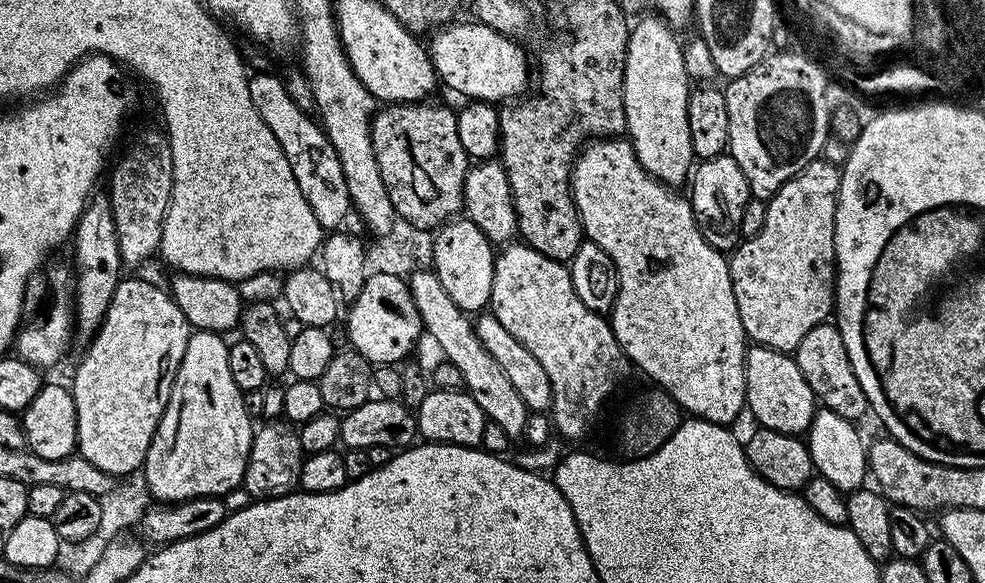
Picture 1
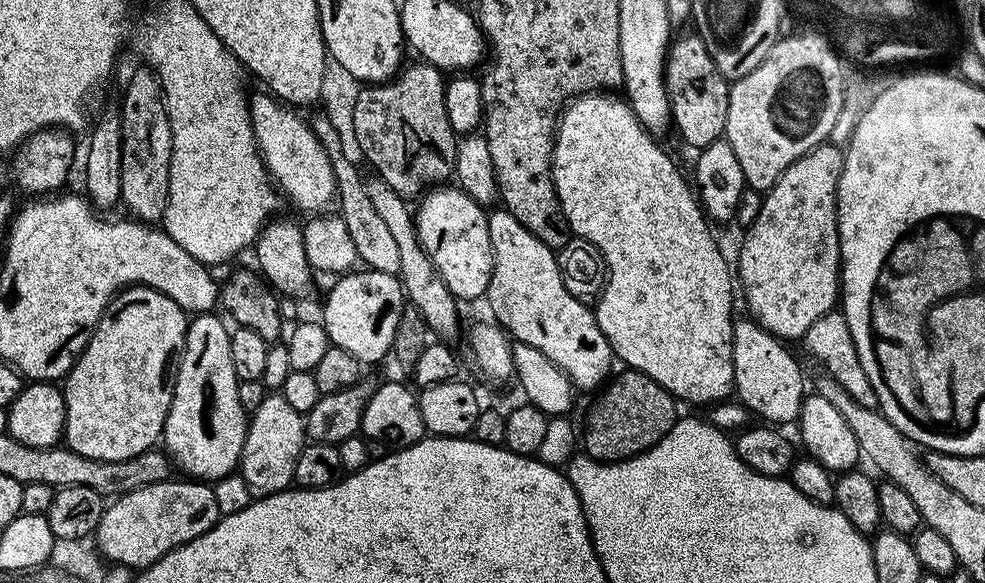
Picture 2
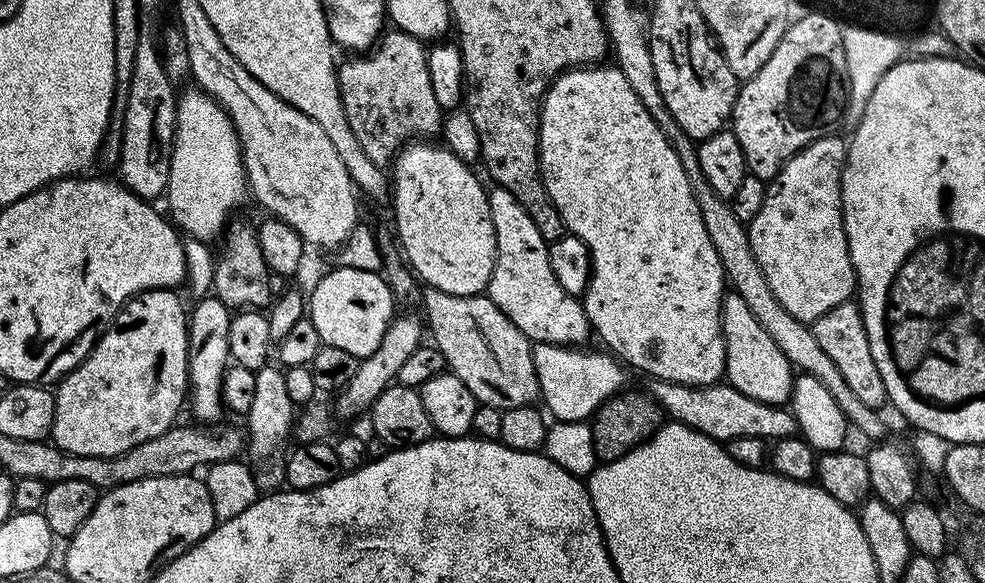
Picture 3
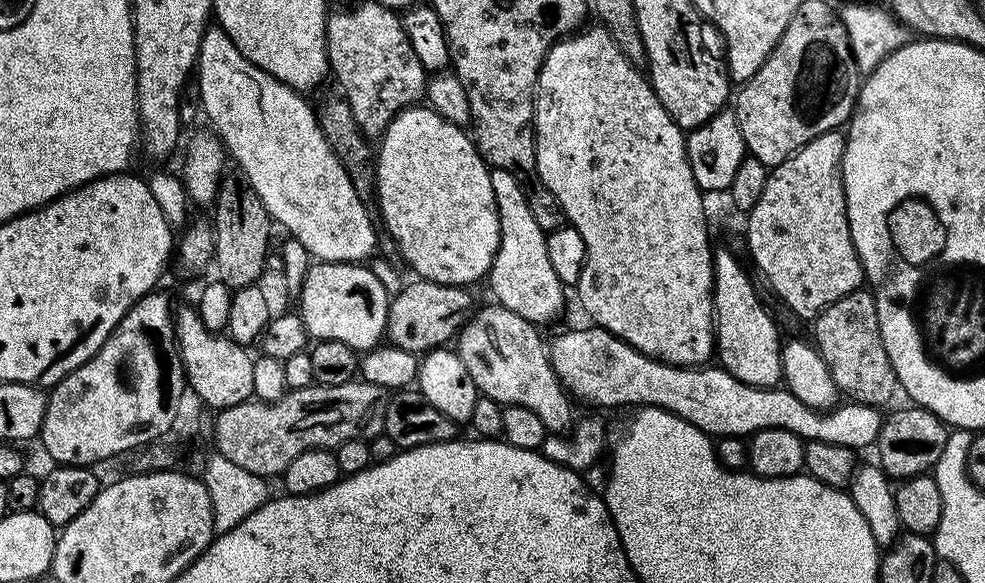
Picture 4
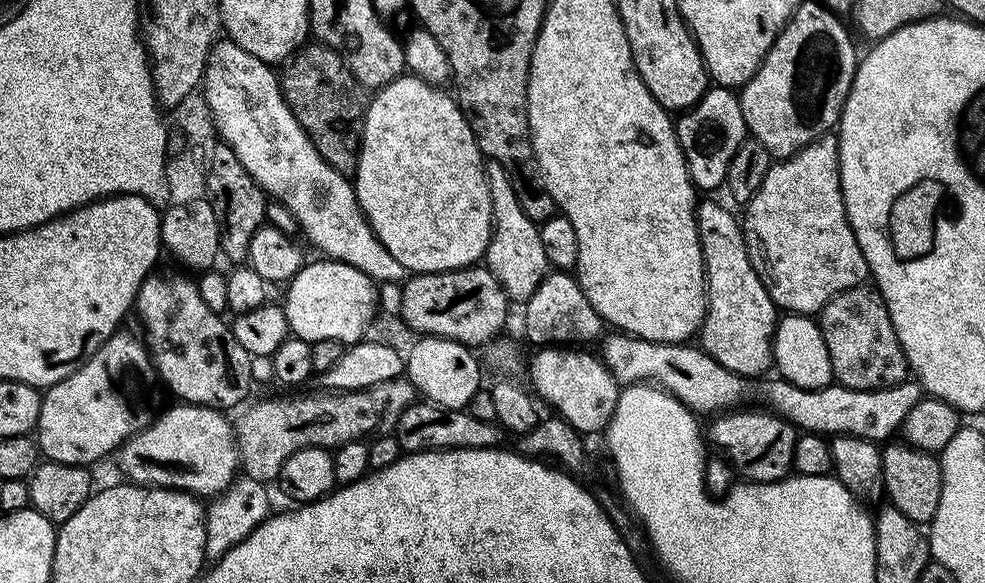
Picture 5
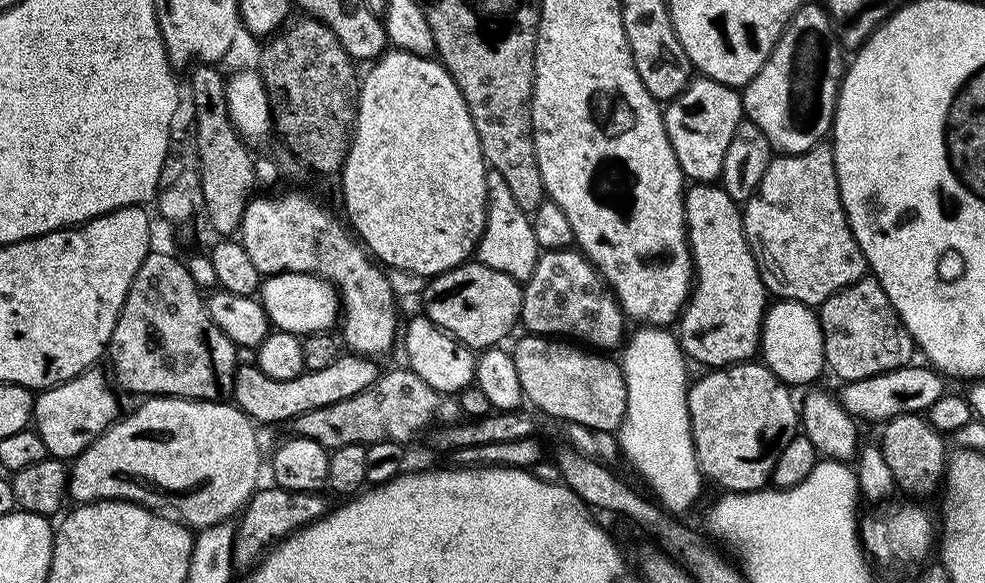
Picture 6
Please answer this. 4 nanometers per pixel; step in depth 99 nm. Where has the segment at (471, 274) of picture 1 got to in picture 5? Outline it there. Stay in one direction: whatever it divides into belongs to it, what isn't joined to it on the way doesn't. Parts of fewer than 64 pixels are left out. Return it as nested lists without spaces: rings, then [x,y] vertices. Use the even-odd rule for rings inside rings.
[[[402,74],[396,80],[375,93],[376,96],[367,101],[364,114],[364,136],[360,140],[360,157],[354,173],[354,187],[357,202],[368,220],[370,227],[382,246],[404,266],[409,273],[417,272],[453,272],[459,268],[471,268],[485,259],[488,243],[492,237],[492,203],[490,202],[490,186],[486,171],[485,157],[480,154],[480,147],[468,125],[468,119],[459,103],[451,95],[446,94],[443,87],[427,84],[422,78],[413,74]]]

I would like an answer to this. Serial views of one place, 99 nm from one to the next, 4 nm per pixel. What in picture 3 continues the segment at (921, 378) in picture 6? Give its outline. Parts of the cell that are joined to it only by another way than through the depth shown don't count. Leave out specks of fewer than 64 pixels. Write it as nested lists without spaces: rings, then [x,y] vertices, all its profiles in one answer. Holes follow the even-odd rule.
[[[532,344],[534,373],[537,374],[543,407],[553,412],[557,421],[578,423],[587,421],[608,399],[625,387],[626,368],[607,351],[580,352],[579,347],[563,344]],[[656,380],[653,385],[650,395],[663,408],[663,415],[669,421],[690,426],[711,440],[727,442],[734,438],[758,438],[765,442],[775,442],[797,435],[796,419],[787,407],[746,398],[742,390],[734,390],[727,382],[701,388],[675,384],[669,380]]]

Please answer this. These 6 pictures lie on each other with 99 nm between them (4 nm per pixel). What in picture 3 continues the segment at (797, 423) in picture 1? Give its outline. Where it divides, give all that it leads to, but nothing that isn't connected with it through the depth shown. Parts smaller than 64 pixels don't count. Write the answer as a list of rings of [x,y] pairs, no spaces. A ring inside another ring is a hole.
[[[733,290],[724,297],[720,321],[726,346],[724,374],[727,383],[734,390],[742,390],[746,398],[754,398],[767,404],[787,405],[792,398],[792,363],[786,358],[786,354],[782,354],[782,350],[778,350],[774,338],[766,334],[766,329],[758,323],[758,318],[750,314],[750,306],[746,306],[746,301]]]

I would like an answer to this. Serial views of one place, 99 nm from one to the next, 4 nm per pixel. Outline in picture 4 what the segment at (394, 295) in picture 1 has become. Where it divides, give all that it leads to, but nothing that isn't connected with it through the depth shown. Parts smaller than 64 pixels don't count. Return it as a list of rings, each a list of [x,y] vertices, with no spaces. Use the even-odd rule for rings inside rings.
[[[313,263],[298,303],[298,315],[304,319],[309,337],[316,340],[337,340],[357,350],[371,350],[381,343],[388,326],[390,297],[371,267],[363,263]]]

